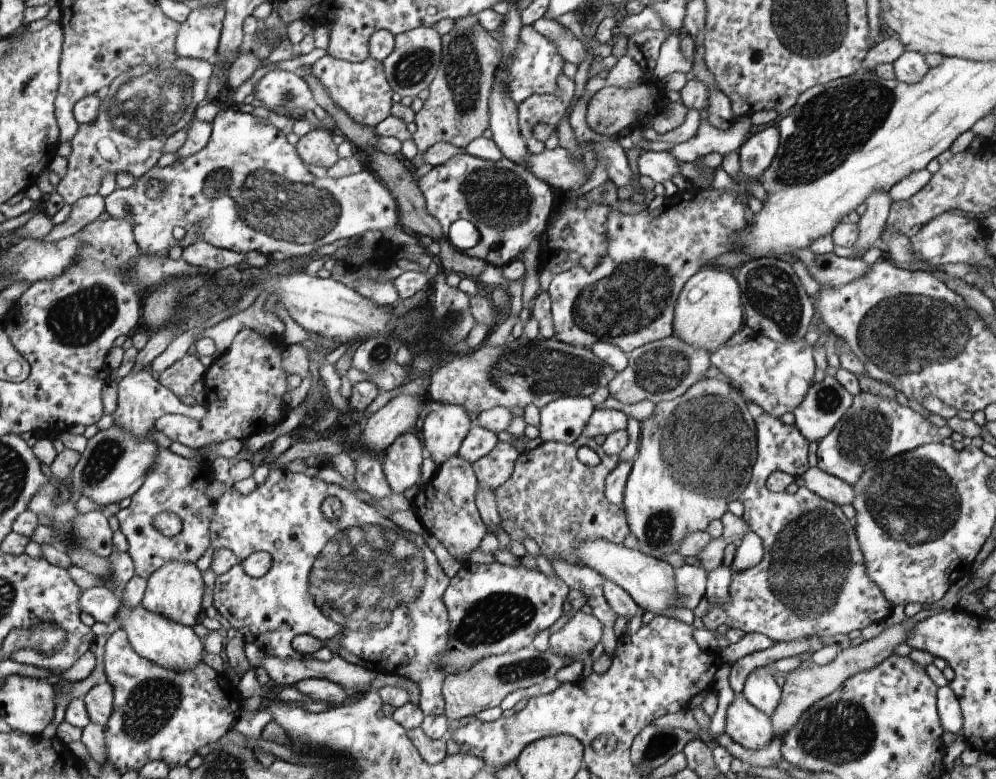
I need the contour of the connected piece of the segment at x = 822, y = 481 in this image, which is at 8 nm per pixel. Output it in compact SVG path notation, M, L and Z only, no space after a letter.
M809 467L803 474L805 488L815 492L818 496L840 506L852 504L855 497L854 487L841 478L828 474L818 467Z

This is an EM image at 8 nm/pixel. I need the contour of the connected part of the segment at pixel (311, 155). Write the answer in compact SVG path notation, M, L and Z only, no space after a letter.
M312 128L309 133L301 136L296 144L300 158L310 166L324 166L329 169L340 159L333 137L334 132L328 129Z

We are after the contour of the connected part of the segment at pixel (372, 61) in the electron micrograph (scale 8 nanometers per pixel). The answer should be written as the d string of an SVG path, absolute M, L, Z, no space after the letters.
M327 53L312 66L317 79L326 87L330 98L345 110L352 120L375 127L390 114L392 108L392 89L390 80L384 76L382 61L369 56L366 61L353 63L334 58Z

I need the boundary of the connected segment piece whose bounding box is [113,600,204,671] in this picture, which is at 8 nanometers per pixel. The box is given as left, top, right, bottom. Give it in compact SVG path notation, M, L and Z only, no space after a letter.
M122 600L113 620L118 622L120 629L127 631L127 638L137 652L161 667L173 671L191 671L202 663L204 646L192 628L180 626L180 623L146 610L141 604L125 607Z

